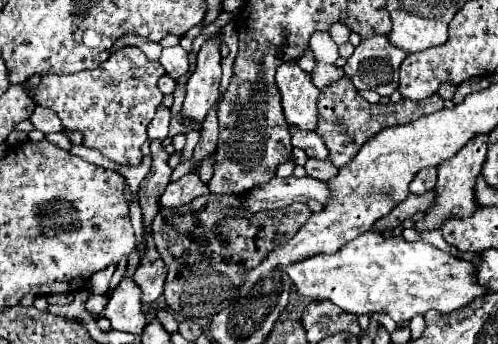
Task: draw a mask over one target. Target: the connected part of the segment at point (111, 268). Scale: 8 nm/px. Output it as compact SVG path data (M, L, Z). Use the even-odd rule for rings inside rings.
M112 262L111 264L109 264L109 266L107 266L107 268L93 274L93 276L89 278L88 287L91 293L100 294L100 295L106 294L111 277L114 271L116 270L116 267L117 267L117 263Z

